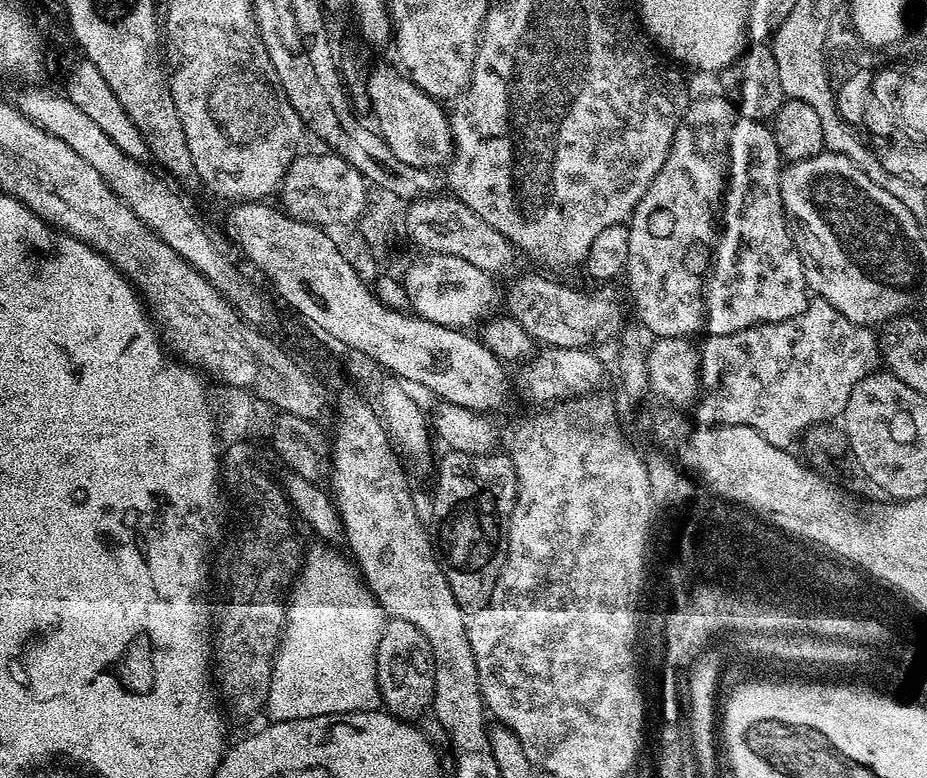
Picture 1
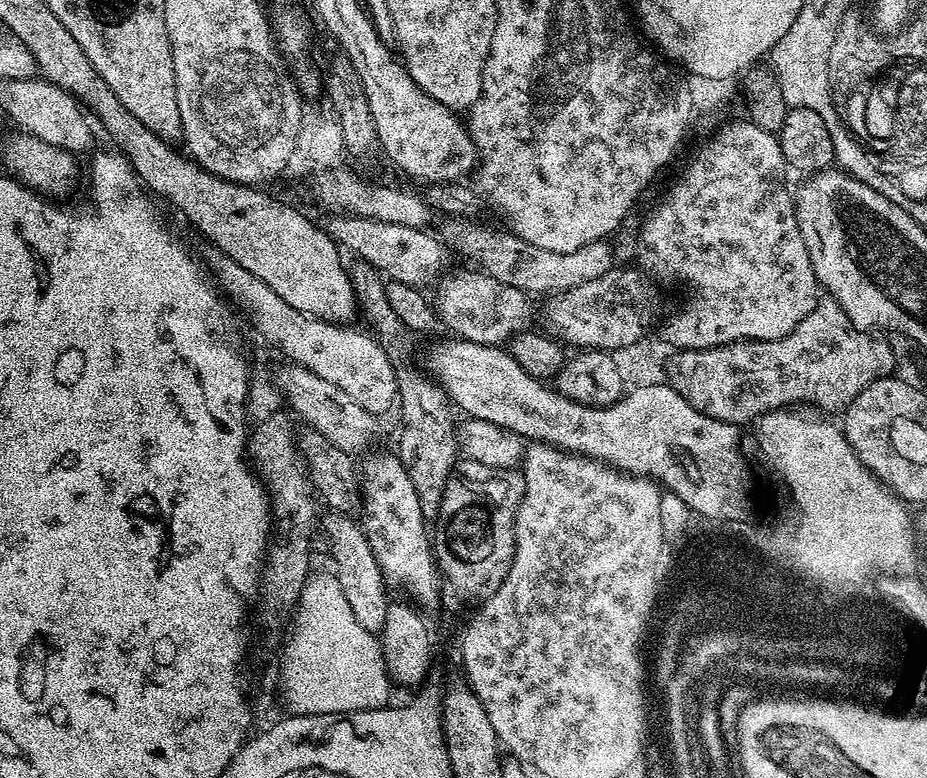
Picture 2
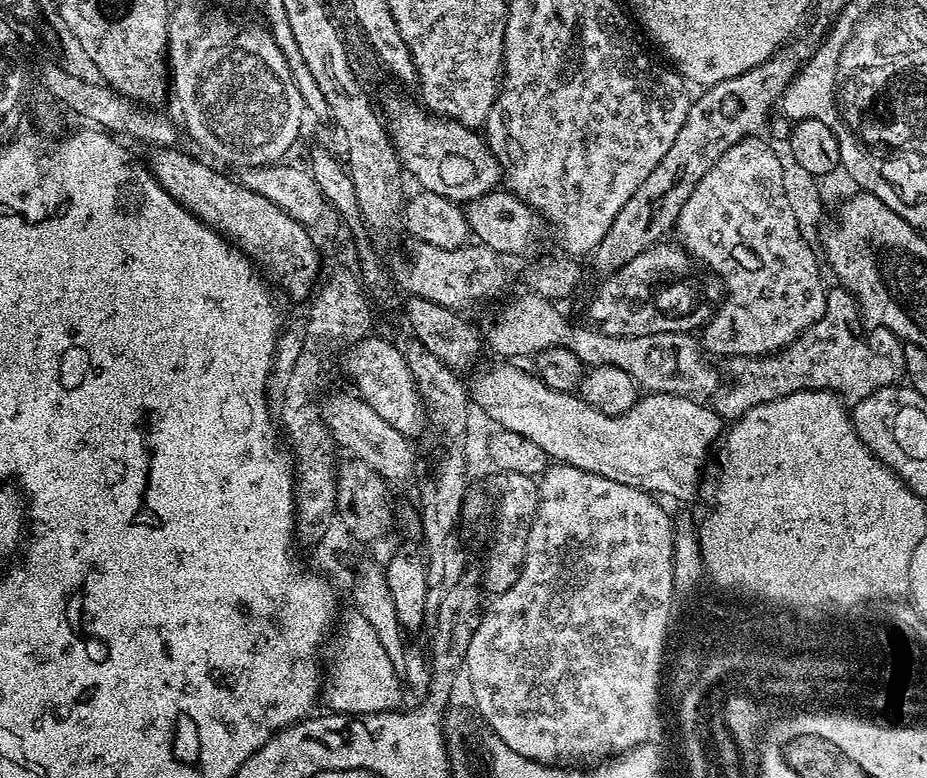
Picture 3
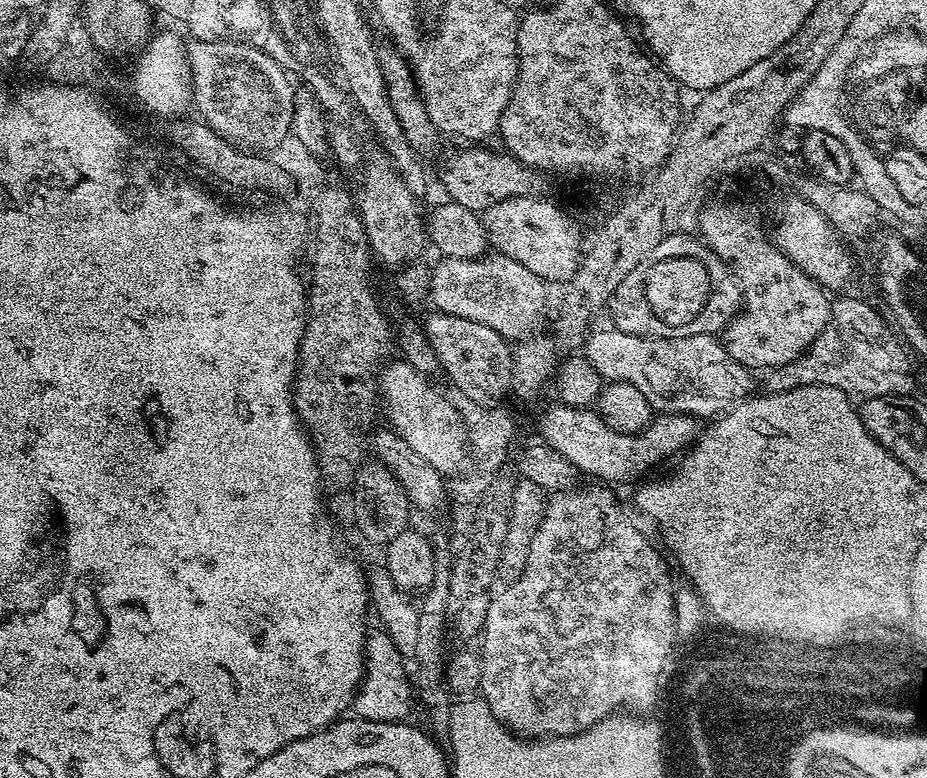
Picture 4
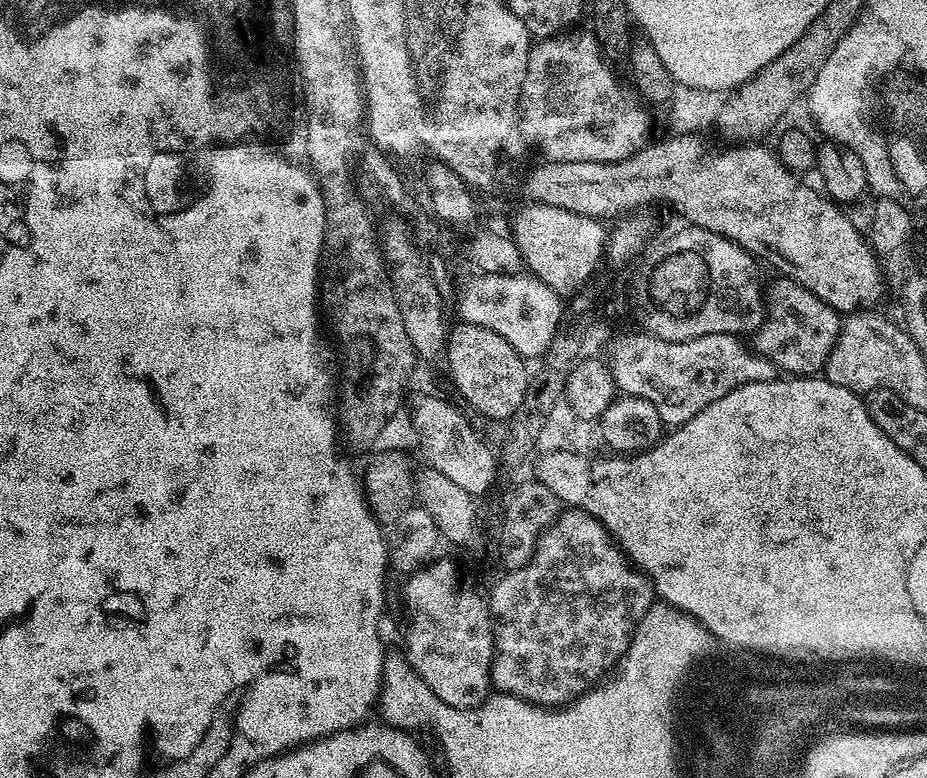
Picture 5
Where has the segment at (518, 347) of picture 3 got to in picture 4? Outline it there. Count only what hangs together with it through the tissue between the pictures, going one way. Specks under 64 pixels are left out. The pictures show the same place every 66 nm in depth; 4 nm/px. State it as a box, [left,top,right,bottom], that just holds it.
[582,331,753,418]

